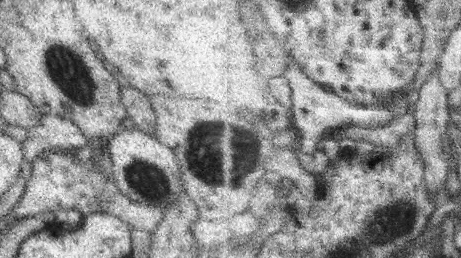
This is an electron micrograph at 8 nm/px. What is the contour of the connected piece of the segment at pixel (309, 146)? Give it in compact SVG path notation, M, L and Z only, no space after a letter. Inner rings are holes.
M295 59L290 61L284 76L290 81L292 87L292 119L293 125L301 132L299 150L305 154L318 155L317 145L325 139L327 129L339 129L351 125L366 127L365 129L379 129L390 124L397 116L402 116L409 111L409 99L406 95L386 100L378 105L357 105L343 99L340 95L333 93L324 85L313 81Z

